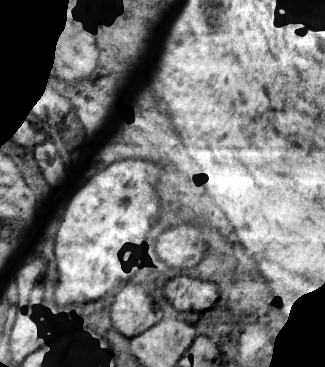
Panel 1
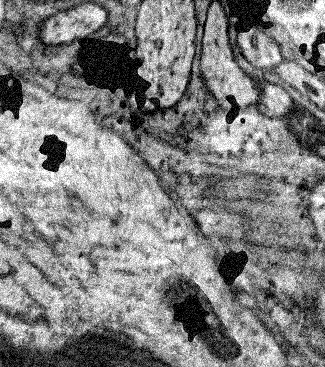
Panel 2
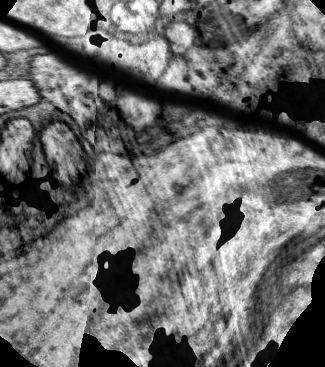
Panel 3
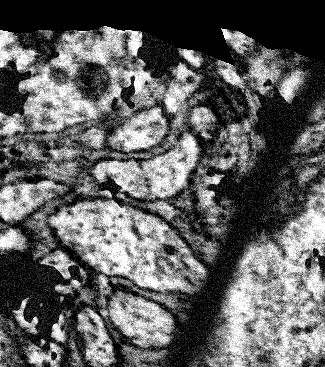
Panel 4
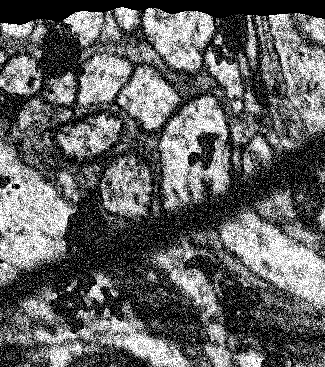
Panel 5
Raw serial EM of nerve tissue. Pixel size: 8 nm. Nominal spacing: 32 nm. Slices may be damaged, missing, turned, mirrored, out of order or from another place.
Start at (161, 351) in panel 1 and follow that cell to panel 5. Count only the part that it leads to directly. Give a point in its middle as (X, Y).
(101, 76)

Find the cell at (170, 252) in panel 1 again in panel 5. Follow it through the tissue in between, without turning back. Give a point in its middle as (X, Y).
(127, 187)

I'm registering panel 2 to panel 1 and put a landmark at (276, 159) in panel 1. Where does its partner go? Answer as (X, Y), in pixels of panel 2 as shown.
(65, 204)

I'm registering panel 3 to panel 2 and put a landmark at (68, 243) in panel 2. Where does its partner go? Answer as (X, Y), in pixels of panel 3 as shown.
(172, 252)

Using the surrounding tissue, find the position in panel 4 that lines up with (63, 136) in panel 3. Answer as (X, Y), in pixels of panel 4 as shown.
(126, 301)

